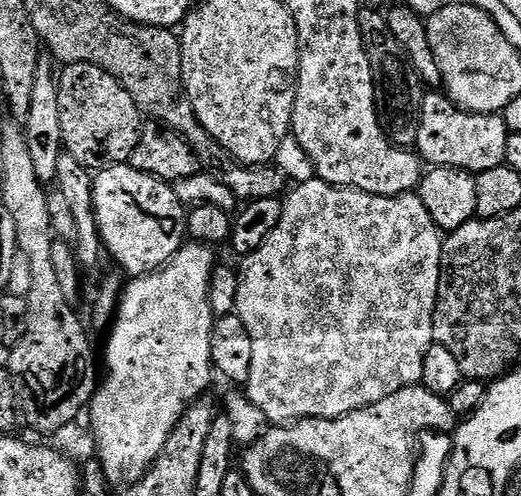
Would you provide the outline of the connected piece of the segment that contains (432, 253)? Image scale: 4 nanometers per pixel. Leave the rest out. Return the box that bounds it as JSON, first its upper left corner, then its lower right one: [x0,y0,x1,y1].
[235,179,443,427]

